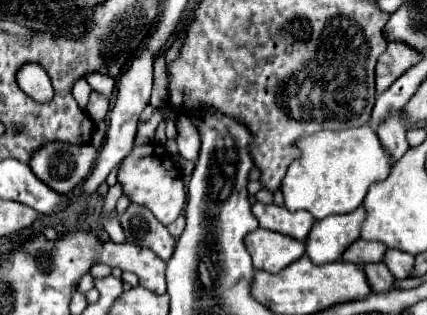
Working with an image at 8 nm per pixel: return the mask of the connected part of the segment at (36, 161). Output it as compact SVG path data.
M46 142L32 152L28 166L44 184L59 194L68 194L90 174L98 150L88 146L68 146L64 142Z

